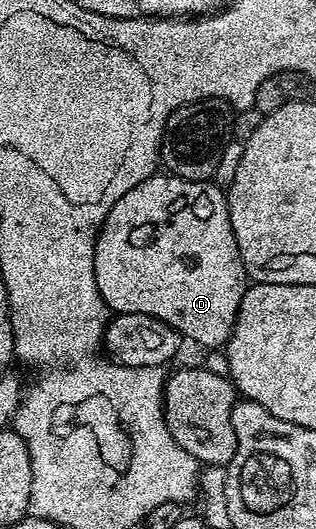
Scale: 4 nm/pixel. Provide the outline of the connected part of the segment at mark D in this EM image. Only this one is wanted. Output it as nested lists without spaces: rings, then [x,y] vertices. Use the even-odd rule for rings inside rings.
[[[155,173],[149,179],[137,183],[107,213],[105,224],[97,233],[95,244],[95,281],[99,285],[101,302],[110,312],[118,315],[127,313],[147,313],[153,317],[159,317],[167,325],[171,325],[186,340],[198,343],[201,347],[213,347],[209,349],[221,349],[229,341],[229,334],[233,331],[233,322],[237,316],[239,305],[243,301],[243,293],[247,286],[245,266],[239,257],[239,245],[235,241],[235,233],[231,229],[231,217],[229,216],[229,200],[222,188],[209,181],[200,179],[181,179],[178,175],[168,173]]]

